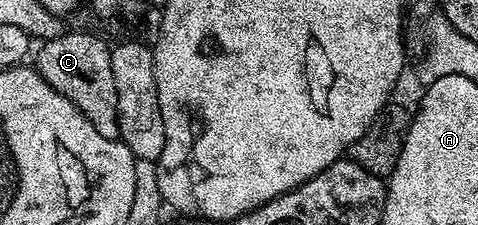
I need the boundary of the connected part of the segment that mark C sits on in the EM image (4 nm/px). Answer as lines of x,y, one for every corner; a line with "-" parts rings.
71,32
42,41
34,53
34,67
41,78
57,94
61,94
82,112
91,127
97,129
103,139
119,140
119,115
117,114
117,86
113,83
111,48
99,36
91,32

